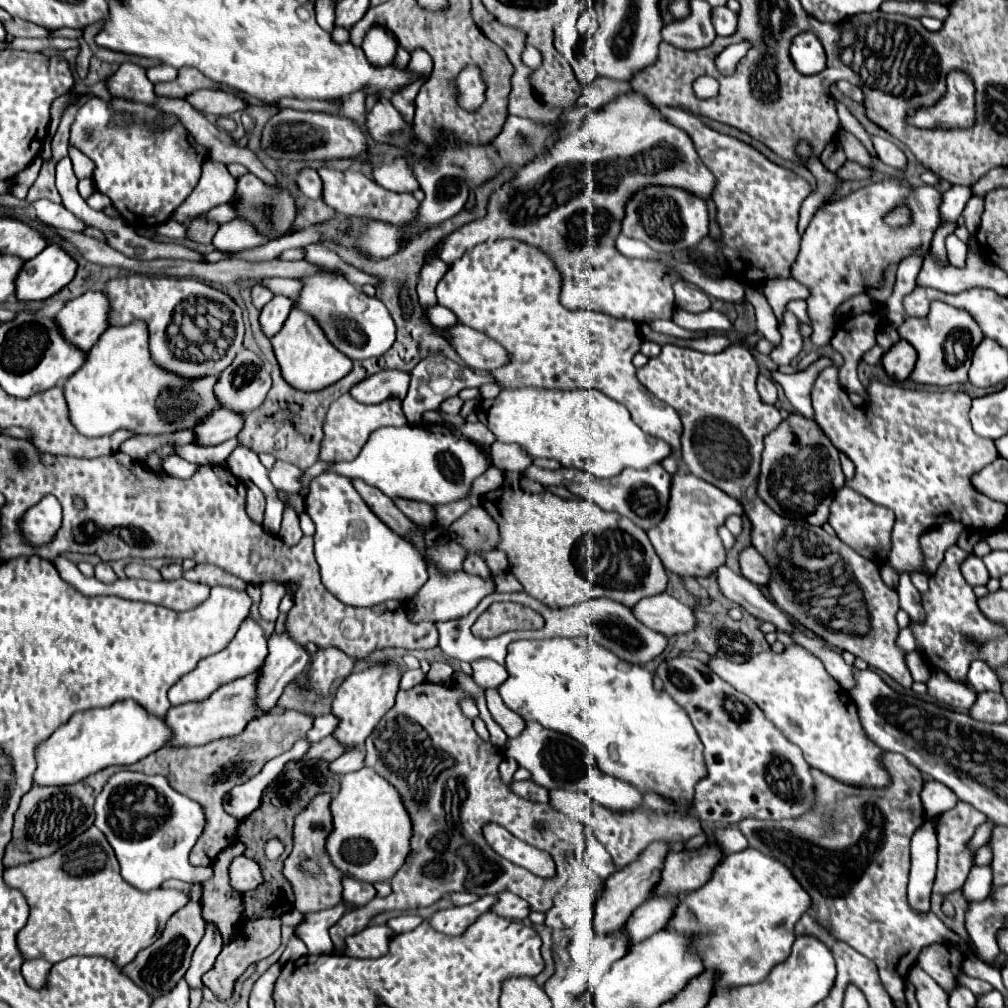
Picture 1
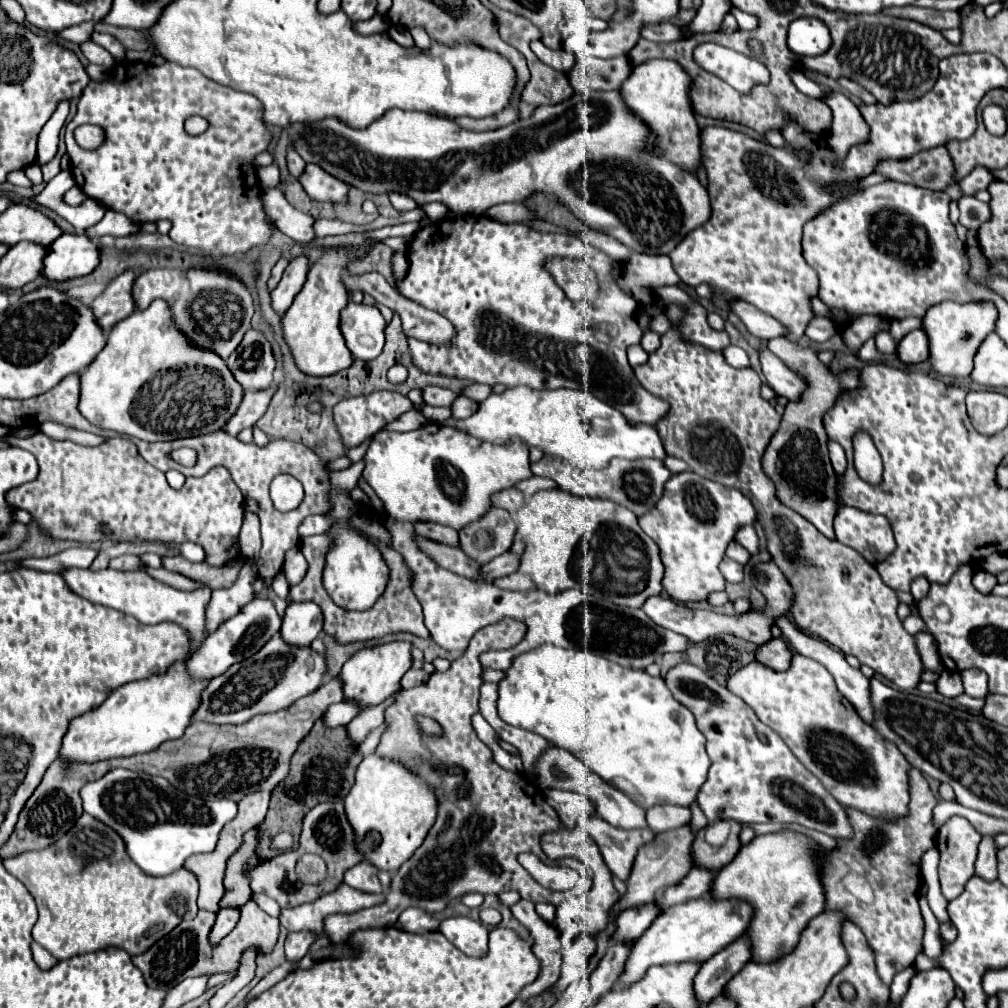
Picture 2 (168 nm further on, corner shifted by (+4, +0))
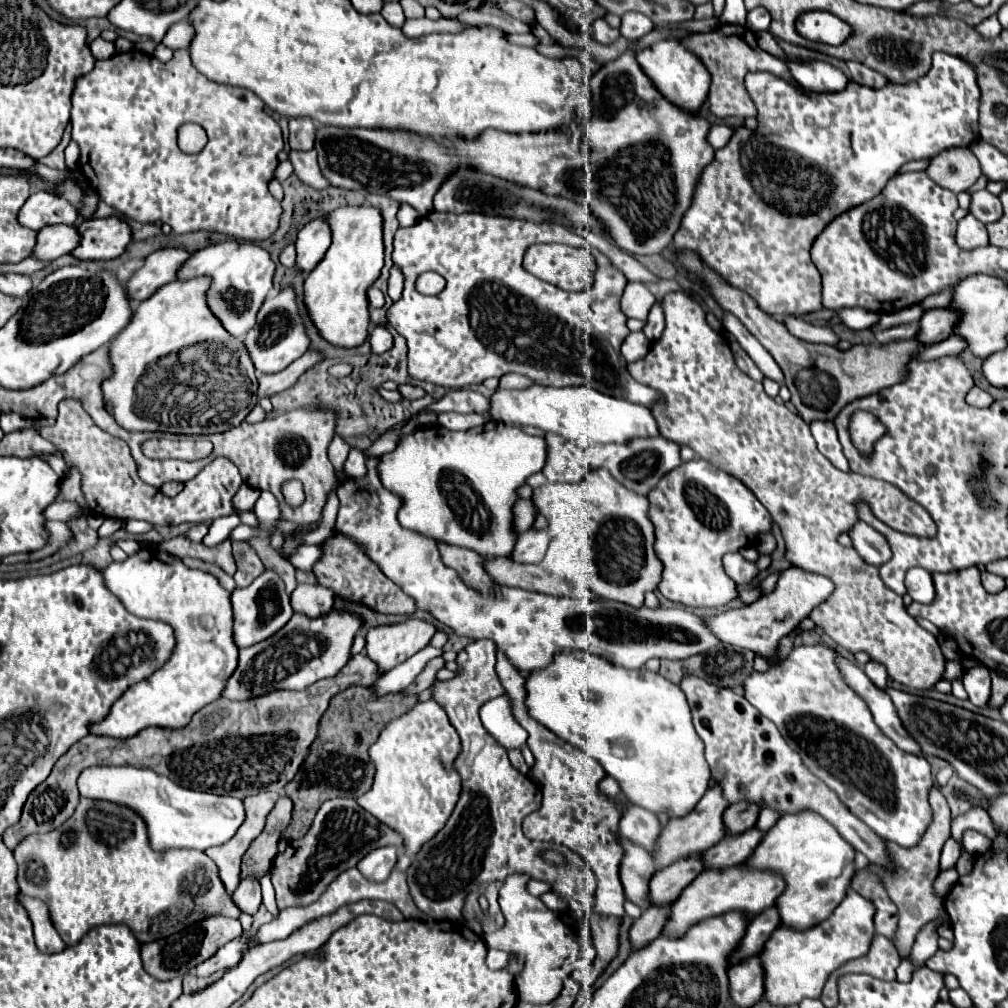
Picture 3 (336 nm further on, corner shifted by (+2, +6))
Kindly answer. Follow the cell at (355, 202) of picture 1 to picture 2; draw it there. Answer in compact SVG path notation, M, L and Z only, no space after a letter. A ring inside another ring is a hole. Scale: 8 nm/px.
M306 164L302 176L298 182L304 186L306 194L312 196L318 202L340 202L348 194L348 184L336 180L334 176L328 176L318 164Z

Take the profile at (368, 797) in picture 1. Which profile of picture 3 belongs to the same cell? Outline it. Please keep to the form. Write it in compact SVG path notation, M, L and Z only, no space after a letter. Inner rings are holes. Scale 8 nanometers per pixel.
M434 700L418 702L410 712L406 712L400 718L386 724L382 728L382 734L378 736L378 740L370 746L370 760L376 768L374 784L356 802L366 812L374 814L374 818L378 818L382 824L386 824L392 830L398 830L398 834L402 834L404 852L408 856L414 856L422 848L422 844L426 844L428 840L432 840L436 836L436 832L450 818L454 804L458 802L458 794L460 794L462 786L460 786L460 776L452 768L452 762L454 762L458 750L460 750L460 738L456 734L456 728L450 724L450 720L448 720L446 712L440 708L440 704L436 704Z

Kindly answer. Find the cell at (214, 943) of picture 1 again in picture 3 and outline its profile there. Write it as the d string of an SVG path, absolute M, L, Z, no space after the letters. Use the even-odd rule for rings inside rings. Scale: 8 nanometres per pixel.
M244 878L238 888L232 894L234 904L244 912L244 914L256 914L260 904L262 904L262 896L260 896L260 882L254 878Z

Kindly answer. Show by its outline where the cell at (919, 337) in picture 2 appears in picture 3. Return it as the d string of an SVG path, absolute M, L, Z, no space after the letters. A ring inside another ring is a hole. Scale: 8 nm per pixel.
M946 308L924 312L924 316L920 320L920 330L916 334L918 342L928 346L928 344L936 344L936 342L946 340L952 334L952 326L956 320L958 320L958 314L950 312Z

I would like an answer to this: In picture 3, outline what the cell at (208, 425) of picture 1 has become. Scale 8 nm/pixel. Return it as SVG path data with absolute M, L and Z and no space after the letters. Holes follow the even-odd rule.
M306 352L304 356L300 356L290 366L286 366L284 370L280 370L276 374L260 374L258 376L258 400L270 398L270 396L274 396L274 394L290 388L300 378L300 374L304 374L318 360L322 360L320 354Z

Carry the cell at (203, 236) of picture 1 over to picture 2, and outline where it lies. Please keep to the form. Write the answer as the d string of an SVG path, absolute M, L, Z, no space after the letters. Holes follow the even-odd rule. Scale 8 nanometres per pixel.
M124 60L108 70L106 80L90 80L78 100L78 112L66 126L70 172L76 186L88 198L102 202L114 212L126 214L134 224L144 224L136 220L170 220L170 238L178 246L198 248L210 254L244 254L254 246L264 246L274 232L274 224L262 204L254 168L254 158L266 152L272 140L262 114L264 108L252 94L220 86L194 68L184 68L174 62L154 66ZM190 116L208 120L204 134L188 136L184 132L184 120ZM74 124L100 126L104 130L104 142L94 150L80 148L74 140Z

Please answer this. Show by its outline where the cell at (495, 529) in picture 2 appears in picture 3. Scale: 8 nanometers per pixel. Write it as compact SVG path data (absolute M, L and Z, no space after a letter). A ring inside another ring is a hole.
M518 500L512 508L512 514L514 514L514 532L516 534L526 532L532 526L534 518L536 518L532 500Z

